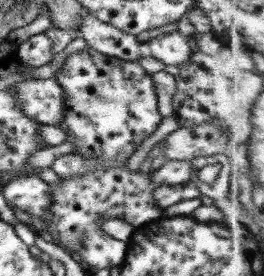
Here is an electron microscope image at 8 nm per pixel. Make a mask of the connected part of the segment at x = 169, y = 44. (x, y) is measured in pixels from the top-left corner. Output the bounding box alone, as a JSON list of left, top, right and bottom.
[147,31,193,66]

